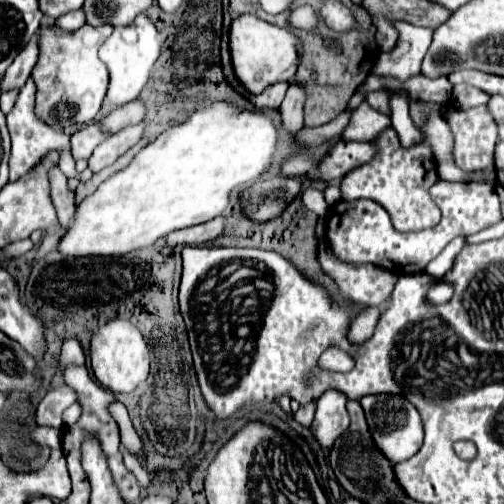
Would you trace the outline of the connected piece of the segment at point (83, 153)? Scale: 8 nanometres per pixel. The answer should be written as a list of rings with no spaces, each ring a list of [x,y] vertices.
[[[91,123],[71,137],[71,151],[75,159],[89,159],[93,149],[107,137],[97,129],[99,123]]]

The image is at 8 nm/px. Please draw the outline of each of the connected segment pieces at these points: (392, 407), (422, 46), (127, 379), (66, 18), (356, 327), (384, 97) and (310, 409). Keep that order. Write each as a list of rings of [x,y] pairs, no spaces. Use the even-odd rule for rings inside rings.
[[[367,395],[361,399],[361,407],[371,429],[371,437],[377,449],[391,461],[401,463],[413,457],[423,443],[423,425],[417,409],[405,401],[401,395]]]
[[[397,21],[395,27],[399,29],[397,45],[379,55],[371,73],[377,77],[393,77],[399,83],[405,83],[421,71],[421,61],[431,45],[433,29],[415,27],[403,21]]]
[[[111,319],[109,323],[101,325],[99,331],[91,337],[89,357],[95,379],[113,393],[131,393],[149,375],[149,347],[141,331],[129,321]]]
[[[83,9],[71,11],[71,13],[63,15],[63,17],[59,17],[55,23],[57,23],[61,29],[65,29],[65,31],[75,31],[75,29],[79,29],[79,27],[85,23],[85,17],[83,17]]]
[[[365,307],[353,321],[351,321],[351,329],[349,329],[349,335],[351,341],[355,341],[355,345],[367,341],[377,325],[377,319],[379,319],[379,307]]]
[[[379,89],[379,91],[375,91],[375,93],[369,93],[369,95],[367,95],[367,103],[369,103],[371,107],[379,109],[381,113],[389,115],[389,97],[391,97],[391,93],[387,93],[387,91]]]
[[[309,403],[309,405],[299,407],[299,411],[293,415],[293,419],[295,419],[299,425],[309,427],[311,421],[313,421],[313,413],[315,413],[315,403]]]

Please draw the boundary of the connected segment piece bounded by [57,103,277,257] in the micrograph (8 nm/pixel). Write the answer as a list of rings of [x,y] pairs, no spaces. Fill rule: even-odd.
[[[213,103],[199,109],[185,123],[163,131],[135,155],[129,167],[103,181],[93,195],[87,195],[77,207],[57,251],[67,257],[119,257],[149,247],[171,231],[211,221],[227,207],[233,191],[253,185],[269,169],[275,145],[277,129],[261,111],[243,111],[229,103]]]

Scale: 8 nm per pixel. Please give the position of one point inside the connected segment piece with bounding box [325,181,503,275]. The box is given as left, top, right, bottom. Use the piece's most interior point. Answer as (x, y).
(359, 232)

